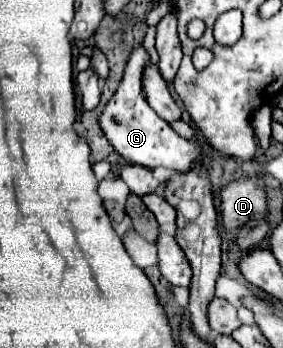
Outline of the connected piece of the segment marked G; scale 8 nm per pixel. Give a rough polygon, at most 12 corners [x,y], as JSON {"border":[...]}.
{"border":[[145,49],[99,115],[115,153],[143,167],[187,171],[201,147],[145,101]]}

